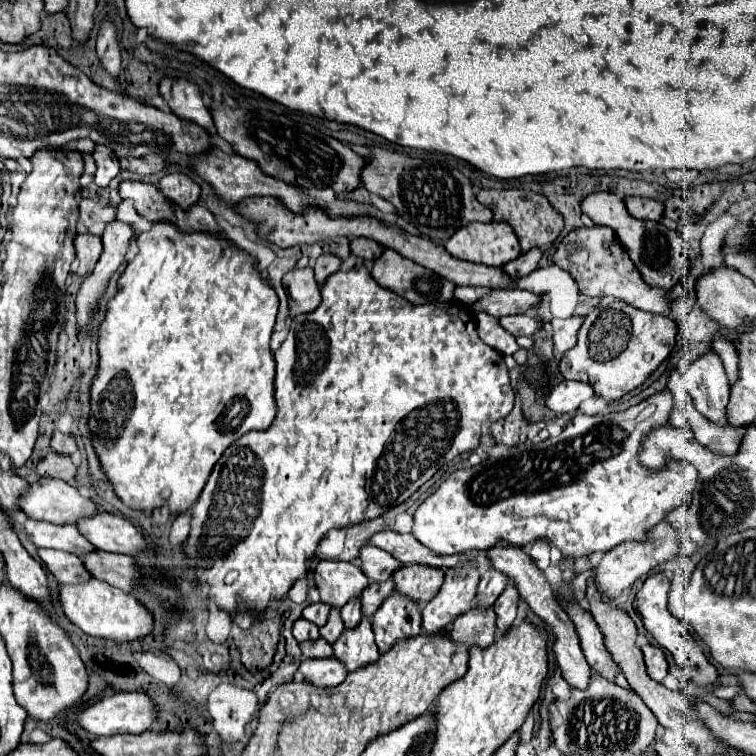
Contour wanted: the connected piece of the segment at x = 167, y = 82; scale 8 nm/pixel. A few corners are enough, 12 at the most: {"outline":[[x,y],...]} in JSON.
{"outline":[[163,78],[159,92],[177,116],[215,134],[197,84]]}

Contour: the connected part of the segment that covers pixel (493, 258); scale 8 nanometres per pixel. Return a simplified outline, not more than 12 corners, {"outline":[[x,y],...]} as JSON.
{"outline":[[471,222],[445,248],[461,260],[503,266],[521,254],[507,222]]}

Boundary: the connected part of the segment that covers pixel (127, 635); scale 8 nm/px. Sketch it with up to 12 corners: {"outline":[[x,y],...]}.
{"outline":[[95,578],[59,586],[67,618],[115,642],[147,638],[153,612]]}

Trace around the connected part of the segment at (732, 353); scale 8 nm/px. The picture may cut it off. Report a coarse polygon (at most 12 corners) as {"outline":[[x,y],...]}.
{"outline":[[713,338],[713,350],[721,356],[729,382],[739,378],[739,354],[733,342]]}

